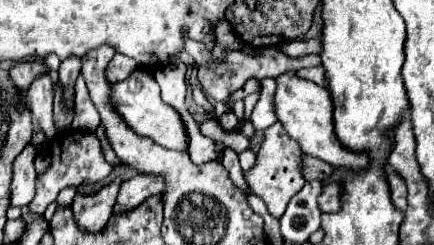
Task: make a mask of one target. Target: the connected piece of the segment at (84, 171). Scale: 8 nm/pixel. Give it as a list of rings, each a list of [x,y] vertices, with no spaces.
[[[64,132],[64,134],[58,134],[52,140],[50,154],[52,154],[50,168],[46,170],[46,174],[42,174],[38,178],[36,198],[30,202],[30,210],[34,214],[40,214],[40,216],[44,214],[46,206],[56,200],[56,196],[62,188],[82,186],[82,182],[98,182],[98,180],[106,178],[112,170],[112,166],[104,160],[104,154],[100,150],[100,142],[98,142],[96,132]]]

